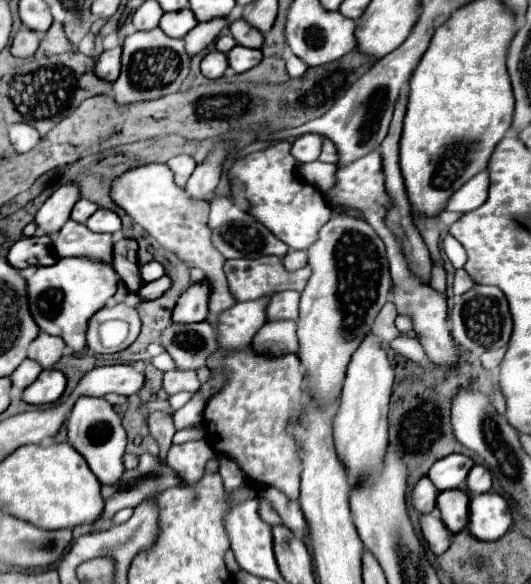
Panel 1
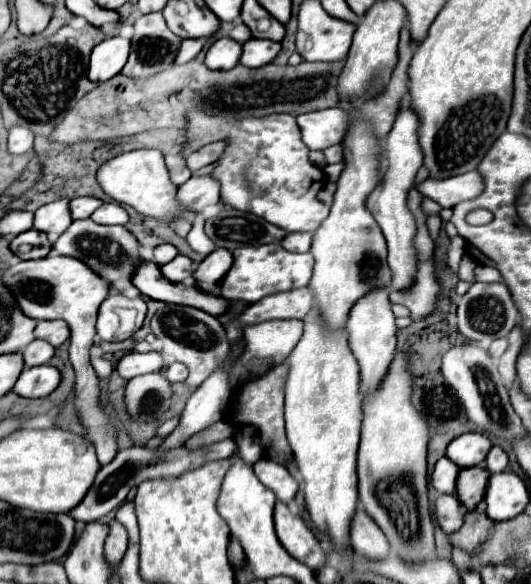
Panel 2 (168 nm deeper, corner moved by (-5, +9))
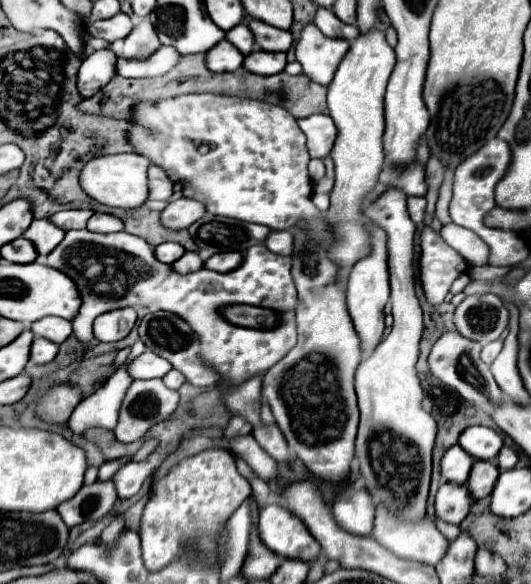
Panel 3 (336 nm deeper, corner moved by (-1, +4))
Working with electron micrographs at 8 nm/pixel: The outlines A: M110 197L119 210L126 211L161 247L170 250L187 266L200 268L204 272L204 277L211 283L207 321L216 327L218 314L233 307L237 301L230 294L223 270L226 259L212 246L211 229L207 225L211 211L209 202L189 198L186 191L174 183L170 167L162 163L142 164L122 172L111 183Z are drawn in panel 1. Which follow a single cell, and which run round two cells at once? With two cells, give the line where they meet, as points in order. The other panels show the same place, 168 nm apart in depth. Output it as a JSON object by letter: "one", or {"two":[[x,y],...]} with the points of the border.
{"A":"one"}

